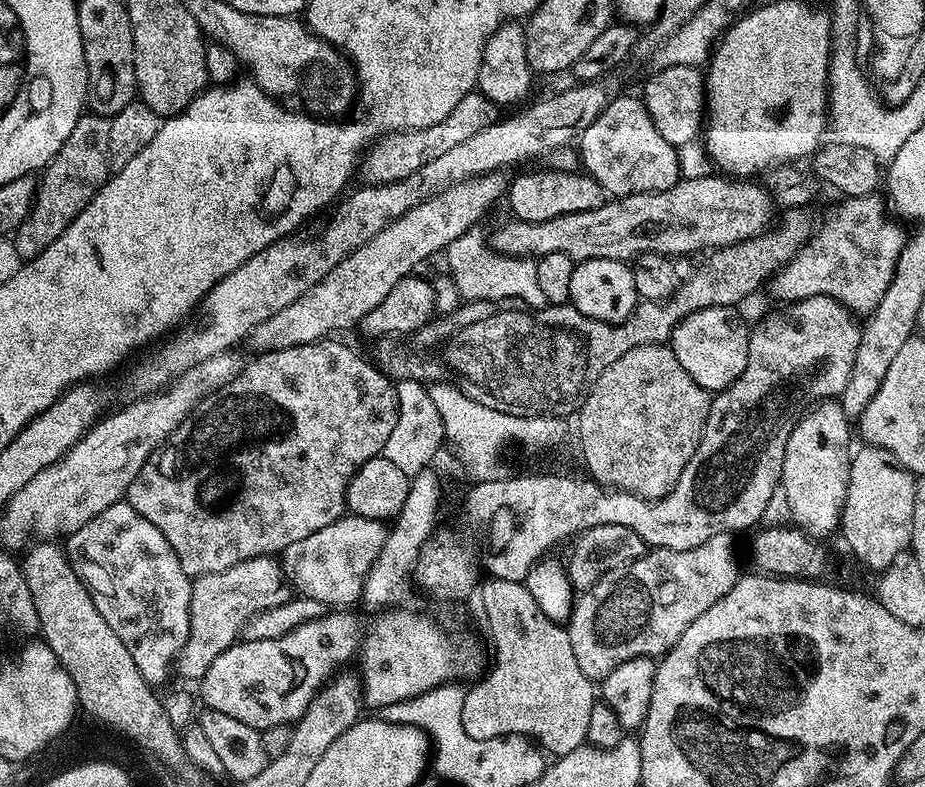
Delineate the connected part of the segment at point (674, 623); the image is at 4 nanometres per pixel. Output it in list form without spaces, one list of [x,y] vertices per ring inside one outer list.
[[[733,533],[714,534],[702,546],[694,546],[690,550],[666,550],[658,548],[645,551],[642,558],[621,568],[610,570],[594,582],[594,586],[583,589],[575,597],[570,617],[566,621],[570,646],[574,646],[574,658],[578,658],[578,666],[582,666],[582,674],[586,674],[594,682],[609,676],[622,662],[630,662],[635,656],[663,657],[665,652],[682,638],[686,626],[698,618],[698,614],[706,614],[714,602],[718,602],[736,585],[742,575],[740,564],[736,561],[736,544]]]

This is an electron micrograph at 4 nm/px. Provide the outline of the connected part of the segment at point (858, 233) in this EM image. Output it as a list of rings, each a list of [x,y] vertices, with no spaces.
[[[879,195],[850,196],[823,221],[797,256],[773,275],[772,292],[780,300],[795,302],[811,296],[829,296],[845,304],[853,314],[867,318],[882,302],[904,250],[906,235],[901,225],[890,217],[889,209]]]

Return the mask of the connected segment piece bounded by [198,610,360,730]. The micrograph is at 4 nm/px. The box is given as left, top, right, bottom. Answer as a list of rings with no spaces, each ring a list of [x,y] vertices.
[[[352,610],[325,611],[317,620],[306,622],[290,630],[290,634],[282,634],[278,638],[241,639],[218,654],[218,658],[210,662],[210,670],[206,670],[204,677],[198,681],[200,696],[204,699],[203,707],[222,710],[222,714],[230,714],[230,718],[238,718],[238,722],[246,722],[246,726],[261,730],[279,724],[292,724],[300,719],[316,693],[347,665],[344,663],[359,648],[360,620]]]

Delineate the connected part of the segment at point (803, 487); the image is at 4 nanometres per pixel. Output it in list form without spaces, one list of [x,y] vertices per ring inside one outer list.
[[[839,399],[822,400],[805,412],[786,442],[786,458],[782,462],[780,483],[786,490],[786,502],[790,502],[795,527],[800,528],[810,537],[823,538],[822,536],[828,536],[832,531],[835,533],[840,527],[840,515],[844,512],[850,466],[854,455],[853,449],[848,449],[852,444],[848,424],[850,424],[850,417],[845,414]]]

